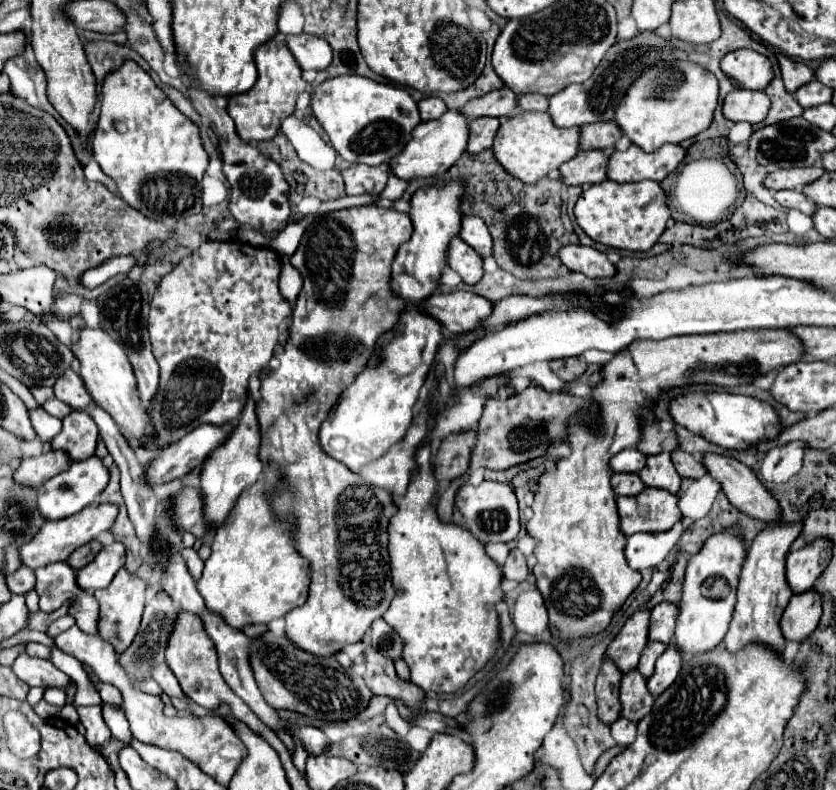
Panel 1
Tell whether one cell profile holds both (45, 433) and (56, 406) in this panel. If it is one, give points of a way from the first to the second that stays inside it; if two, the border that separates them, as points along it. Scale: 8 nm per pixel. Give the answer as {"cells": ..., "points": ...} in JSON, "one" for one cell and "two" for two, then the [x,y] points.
{"cells":"two","points":[[42,406],[48,413],[50,413],[50,415],[53,415],[54,417],[57,417],[58,419],[62,420]]}

